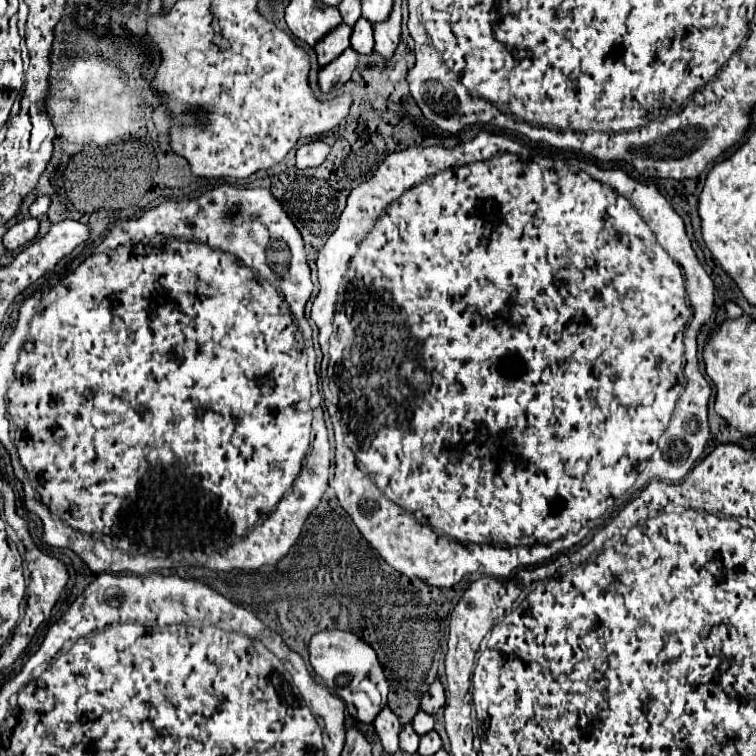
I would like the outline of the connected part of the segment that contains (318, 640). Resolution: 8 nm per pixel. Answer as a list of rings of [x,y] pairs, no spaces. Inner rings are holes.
[[[320,631],[312,637],[312,641],[308,645],[308,655],[310,655],[310,665],[314,667],[314,673],[324,681],[324,685],[328,689],[332,689],[346,703],[350,717],[354,721],[362,721],[366,725],[374,723],[378,713],[386,707],[386,695],[388,695],[388,681],[386,681],[384,671],[378,663],[376,651],[372,651],[372,647],[368,647],[354,633],[348,633],[348,631]],[[364,679],[374,683],[374,687],[380,691],[382,703],[378,707],[372,705],[372,701],[368,699],[366,693],[356,691],[358,685]]]

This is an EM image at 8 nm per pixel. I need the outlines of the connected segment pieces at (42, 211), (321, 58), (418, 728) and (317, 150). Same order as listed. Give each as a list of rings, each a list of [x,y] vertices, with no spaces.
[[[42,195],[42,197],[38,197],[32,205],[30,205],[30,215],[32,217],[36,217],[36,219],[40,219],[42,215],[46,215],[46,211],[50,209],[50,197],[48,195]]]
[[[342,23],[336,31],[330,31],[320,43],[316,43],[314,51],[318,55],[318,65],[326,67],[330,61],[340,57],[342,51],[350,45],[350,35],[352,35],[352,29]]]
[[[418,711],[412,727],[422,737],[422,735],[426,735],[426,733],[430,733],[434,729],[434,717],[428,715],[428,713],[424,713],[424,711]]]
[[[312,141],[302,145],[296,151],[296,167],[298,169],[308,169],[308,167],[318,167],[324,163],[326,155],[330,153],[330,147],[322,141]]]

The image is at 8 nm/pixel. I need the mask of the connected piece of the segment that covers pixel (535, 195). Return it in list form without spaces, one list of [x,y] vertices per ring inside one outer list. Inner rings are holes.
[[[481,130],[468,143],[457,144],[454,147],[419,145],[388,155],[368,181],[352,189],[346,207],[338,219],[336,231],[328,237],[316,259],[320,291],[316,301],[312,303],[310,317],[318,327],[318,342],[324,358],[320,367],[324,407],[334,425],[336,443],[342,441],[350,447],[350,451],[344,445],[340,445],[342,449],[336,449],[336,473],[334,473],[336,497],[342,509],[352,517],[354,525],[360,529],[364,539],[380,553],[380,557],[390,567],[394,567],[398,573],[410,579],[422,579],[432,587],[452,587],[466,573],[474,573],[474,571],[506,580],[515,569],[526,565],[538,565],[542,561],[552,559],[556,553],[562,553],[578,545],[588,535],[588,531],[580,531],[580,529],[588,525],[588,529],[592,531],[594,523],[598,523],[600,517],[634,487],[638,473],[640,479],[634,491],[642,489],[652,479],[662,479],[670,483],[682,481],[704,453],[704,447],[710,438],[710,428],[706,419],[710,385],[700,373],[696,355],[698,355],[698,333],[710,321],[714,311],[714,281],[700,265],[690,245],[690,239],[686,235],[682,217],[672,209],[672,205],[662,197],[662,193],[654,185],[638,183],[620,169],[600,169],[596,165],[588,165],[594,179],[600,181],[598,183],[588,173],[584,173],[582,167],[574,163],[574,159],[564,159],[558,155],[520,157],[522,151],[524,147],[507,135]]]

